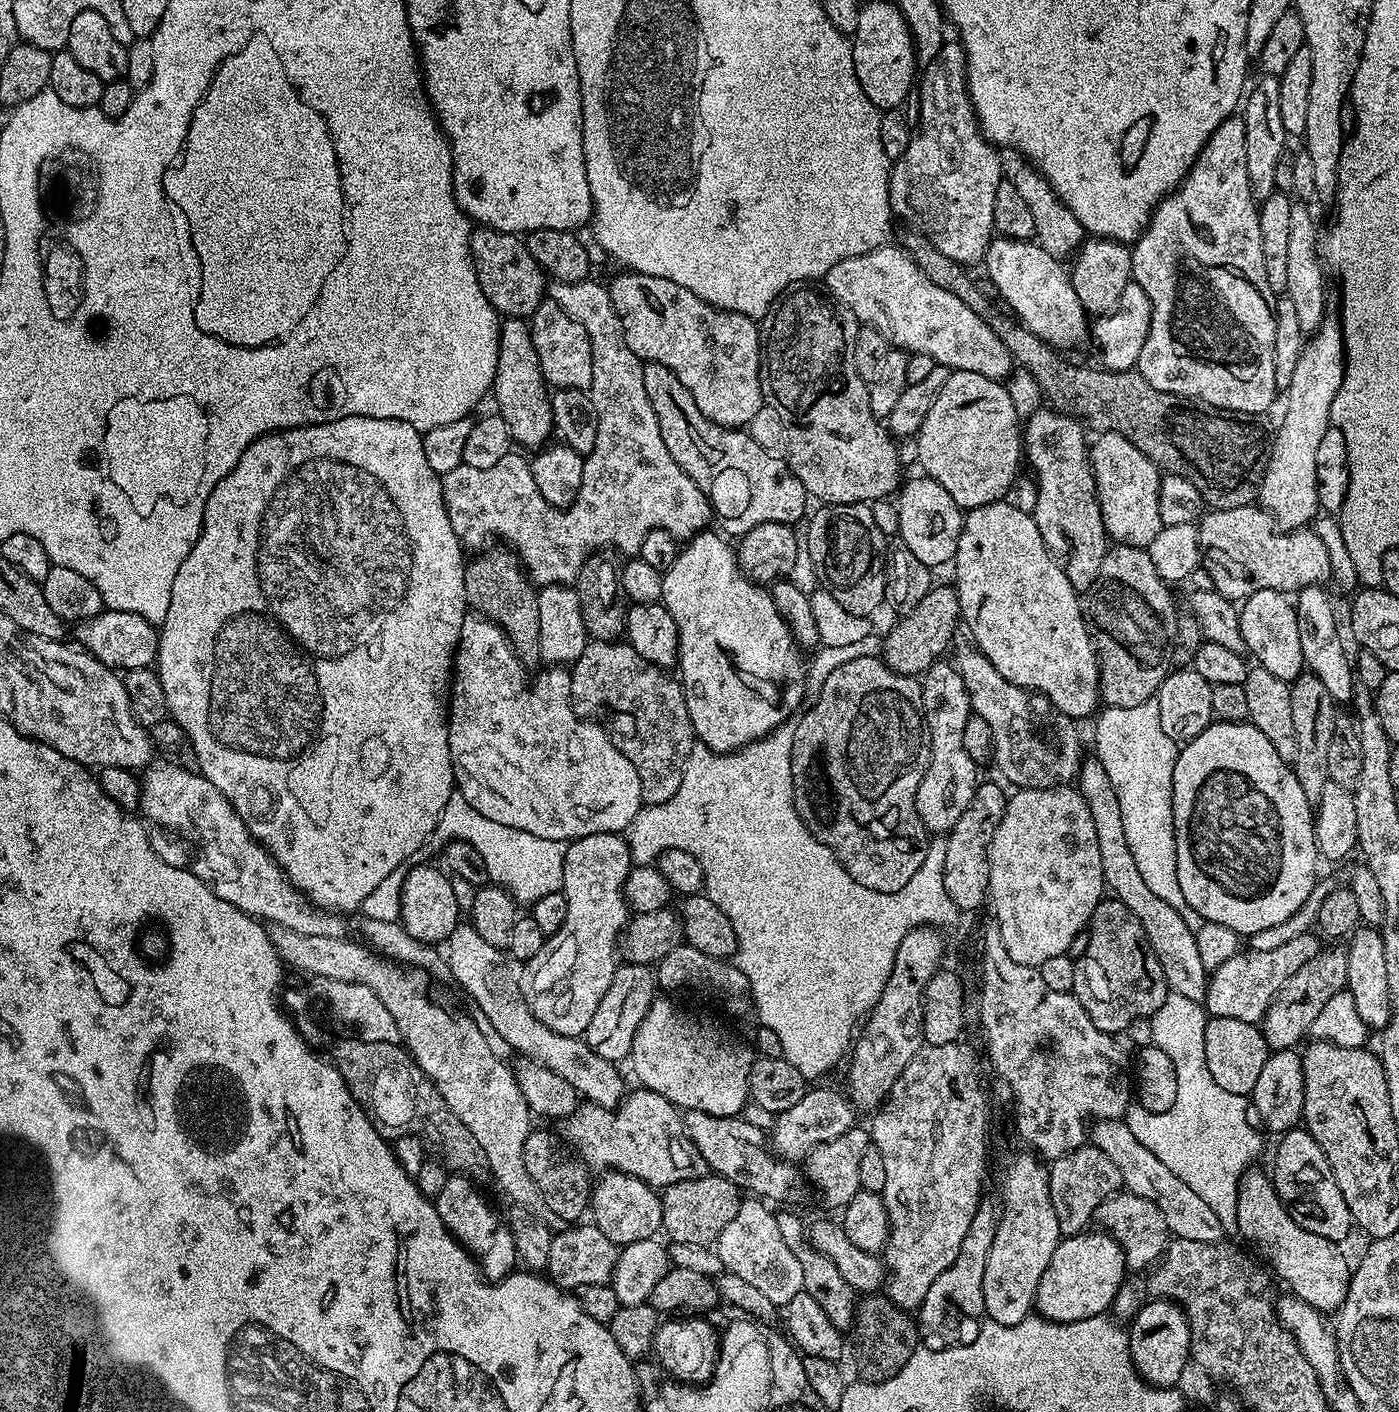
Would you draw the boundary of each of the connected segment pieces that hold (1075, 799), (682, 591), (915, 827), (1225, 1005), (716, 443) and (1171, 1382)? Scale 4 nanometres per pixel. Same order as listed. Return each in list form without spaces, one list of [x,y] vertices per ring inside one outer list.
[[[1075,787],[1021,788],[1013,791],[1013,793],[1008,796],[1008,805],[1002,814],[1002,822],[998,822],[998,830],[992,839],[992,849],[988,851],[988,861],[990,862],[988,900],[990,901],[990,908],[992,904],[993,914],[996,915],[994,924],[1000,930],[1000,941],[1003,942],[1004,949],[1010,954],[1010,958],[1014,958],[1014,962],[1019,964],[1039,966],[1042,962],[1046,962],[1046,958],[1058,958],[1065,955],[1070,942],[1074,942],[1074,938],[1087,929],[1094,910],[1099,906],[1100,901],[1105,899],[1106,885],[1102,872],[1101,852],[1098,850],[1097,831],[1090,816],[1090,807],[1087,806],[1087,802]]]
[[[711,530],[697,532],[691,540],[687,541],[677,551],[676,560],[670,565],[668,571],[663,573],[664,581],[662,582],[662,603],[664,609],[670,614],[670,618],[674,618],[674,626],[678,634],[678,679],[684,689],[684,697],[686,698],[686,710],[690,714],[690,722],[692,723],[692,731],[695,739],[699,743],[705,744],[712,752],[734,752],[746,747],[753,740],[760,740],[762,737],[773,732],[779,724],[785,723],[789,719],[788,716],[800,704],[800,699],[805,699],[805,673],[806,660],[802,655],[801,649],[792,638],[792,631],[788,629],[788,623],[780,617],[772,601],[772,593],[767,587],[761,586],[754,580],[749,580],[740,570],[740,564],[736,560],[736,554],[733,545],[728,545],[729,541],[723,535],[715,536]]]
[[[879,655],[856,658],[830,674],[811,704],[812,709],[795,721],[792,789],[798,814],[814,838],[831,850],[854,882],[879,892],[902,890],[918,874],[930,839],[916,812],[918,786],[930,762],[921,681],[890,670]]]
[[[1305,934],[1292,938],[1286,946],[1274,950],[1240,950],[1222,966],[1216,968],[1208,978],[1208,992],[1203,1005],[1209,1017],[1238,1018],[1239,1021],[1259,1025],[1272,1000],[1284,989],[1284,984],[1302,970],[1315,956],[1320,955],[1322,945]]]
[[[645,363],[642,382],[646,382],[646,398],[654,406],[670,458],[703,490],[725,537],[745,536],[766,522],[795,525],[796,520],[805,519],[804,507],[810,504],[810,497],[784,460],[770,458],[747,431],[710,422],[698,410],[690,390],[666,366]]]
[[[1152,1298],[1133,1316],[1127,1329],[1132,1365],[1137,1374],[1154,1388],[1171,1388],[1179,1385],[1184,1367],[1190,1364],[1194,1333],[1188,1329],[1189,1313],[1171,1300]]]

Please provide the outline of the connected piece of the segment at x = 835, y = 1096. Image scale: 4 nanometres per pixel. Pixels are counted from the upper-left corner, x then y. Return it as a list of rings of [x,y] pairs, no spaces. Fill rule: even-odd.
[[[820,1086],[809,1087],[802,1102],[790,1106],[790,1110],[775,1117],[775,1124],[770,1131],[770,1147],[782,1160],[803,1161],[820,1144],[830,1142],[857,1127],[857,1109],[843,1091],[835,1092],[832,1088],[816,1087]]]

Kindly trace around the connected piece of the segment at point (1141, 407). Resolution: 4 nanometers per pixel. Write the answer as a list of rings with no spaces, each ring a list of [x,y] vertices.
[[[908,230],[905,233],[902,247],[926,274],[926,278],[930,278],[930,282],[934,282],[934,286],[942,286],[942,290],[954,294],[954,298],[962,298],[962,302],[966,302],[966,306],[970,306],[970,310],[974,310],[974,314],[978,314],[978,318],[982,318],[982,322],[986,322],[986,326],[990,326],[990,330],[994,330],[994,334],[998,334],[998,342],[1002,342],[1002,346],[1006,346],[1006,350],[1019,367],[1021,364],[1032,375],[1033,382],[1044,391],[1045,398],[1052,403],[1049,405],[1055,411],[1067,416],[1075,416],[1091,431],[1093,428],[1093,433],[1117,432],[1122,434],[1122,438],[1134,442],[1134,446],[1138,446],[1138,450],[1142,450],[1142,454],[1146,454],[1146,458],[1153,460],[1161,473],[1178,474],[1182,478],[1187,478],[1189,482],[1194,482],[1198,494],[1202,494],[1205,505],[1209,509],[1237,508],[1252,504],[1257,499],[1260,483],[1266,474],[1268,463],[1272,460],[1274,439],[1273,429],[1271,427],[1268,429],[1264,418],[1257,414],[1215,408],[1185,396],[1175,396],[1169,392],[1154,390],[1154,386],[1150,386],[1150,382],[1146,382],[1146,378],[1142,378],[1139,370],[1110,372],[1100,366],[1083,368],[1080,364],[1071,364],[1070,361],[1063,360],[1060,357],[1063,355],[1051,344],[1037,338],[1029,328],[1025,328],[1007,311],[999,312],[984,297],[983,290],[972,281],[972,276],[968,273],[971,271],[965,265],[946,258],[946,254],[942,254],[940,250],[934,250],[931,242],[921,236],[919,232]]]

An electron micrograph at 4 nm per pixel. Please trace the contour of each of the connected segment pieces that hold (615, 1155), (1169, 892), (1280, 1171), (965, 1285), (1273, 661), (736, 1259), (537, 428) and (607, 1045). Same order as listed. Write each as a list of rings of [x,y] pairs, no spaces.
[[[643,1086],[637,1087],[637,1092],[629,1091],[626,1099],[613,1110],[602,1105],[584,1102],[576,1111],[564,1117],[564,1140],[569,1149],[576,1148],[575,1155],[588,1165],[589,1169],[603,1174],[609,1170],[625,1172],[642,1182],[646,1182],[653,1190],[663,1190],[674,1182],[682,1182],[690,1178],[702,1178],[709,1175],[710,1169],[706,1158],[698,1154],[698,1146],[692,1144],[692,1139],[686,1134],[681,1109],[671,1104],[662,1094],[652,1092]]]
[[[1155,698],[1138,706],[1105,707],[1103,711],[1095,717],[1094,756],[1105,767],[1110,786],[1117,795],[1127,845],[1130,846],[1130,853],[1134,854],[1135,865],[1150,890],[1163,902],[1168,902],[1188,924],[1195,925],[1197,914],[1186,902],[1178,880],[1176,831],[1172,813],[1172,775],[1178,755],[1177,741],[1172,740],[1166,730],[1162,730]]]
[[[1300,1126],[1283,1133],[1277,1140],[1280,1141],[1272,1156],[1270,1179],[1280,1199],[1290,1209],[1294,1222],[1311,1234],[1344,1242],[1354,1232],[1350,1206],[1346,1206],[1346,1198],[1342,1198],[1338,1182],[1334,1182],[1334,1170],[1330,1170],[1330,1162],[1326,1162],[1322,1146],[1318,1146],[1312,1135]]]
[[[988,1198],[981,1199],[978,1210],[974,1214],[974,1222],[970,1222],[970,1230],[966,1230],[966,1238],[962,1242],[962,1250],[958,1250],[958,1258],[934,1278],[930,1290],[926,1290],[926,1298],[918,1309],[918,1324],[921,1329],[936,1332],[948,1320],[951,1312],[960,1316],[984,1316],[984,1299],[982,1298],[982,1274],[986,1274],[986,1258],[990,1258],[990,1246],[994,1242],[996,1223],[1000,1214],[995,1203]]]
[[[1274,590],[1256,591],[1241,605],[1240,625],[1245,649],[1258,659],[1255,661],[1259,667],[1288,683],[1300,676],[1306,665],[1298,633],[1297,614],[1295,605],[1285,593]]]
[[[760,1198],[745,1199],[740,1205],[738,1214],[734,1214],[734,1218],[730,1222],[726,1222],[724,1229],[718,1234],[718,1238],[714,1242],[714,1251],[722,1262],[724,1272],[738,1274],[738,1278],[750,1282],[760,1293],[766,1294],[766,1298],[770,1298],[770,1302],[783,1306],[786,1302],[790,1302],[790,1298],[794,1298],[794,1294],[804,1290],[802,1262],[798,1262],[798,1258],[794,1258],[794,1250],[790,1250],[790,1246],[786,1246],[786,1238],[782,1238],[782,1233],[778,1230],[776,1212],[768,1209],[767,1206],[769,1207]]]
[[[508,318],[500,325],[500,345],[498,346],[498,366],[496,377],[492,383],[491,395],[496,396],[498,414],[510,426],[510,434],[517,445],[524,448],[539,449],[553,439],[552,427],[552,397],[550,385],[544,381],[544,375],[538,362],[538,350],[534,350],[532,330],[529,321],[524,318]]]
[[[621,963],[616,969],[616,977],[606,990],[598,1010],[594,1010],[594,1018],[590,1018],[590,1026],[585,1030],[583,1039],[590,1047],[613,1062],[629,1059],[634,1034],[638,1034],[638,1026],[642,1026],[642,1018],[646,1018],[646,1010],[652,1004],[654,993],[658,986],[653,969],[647,964]]]

